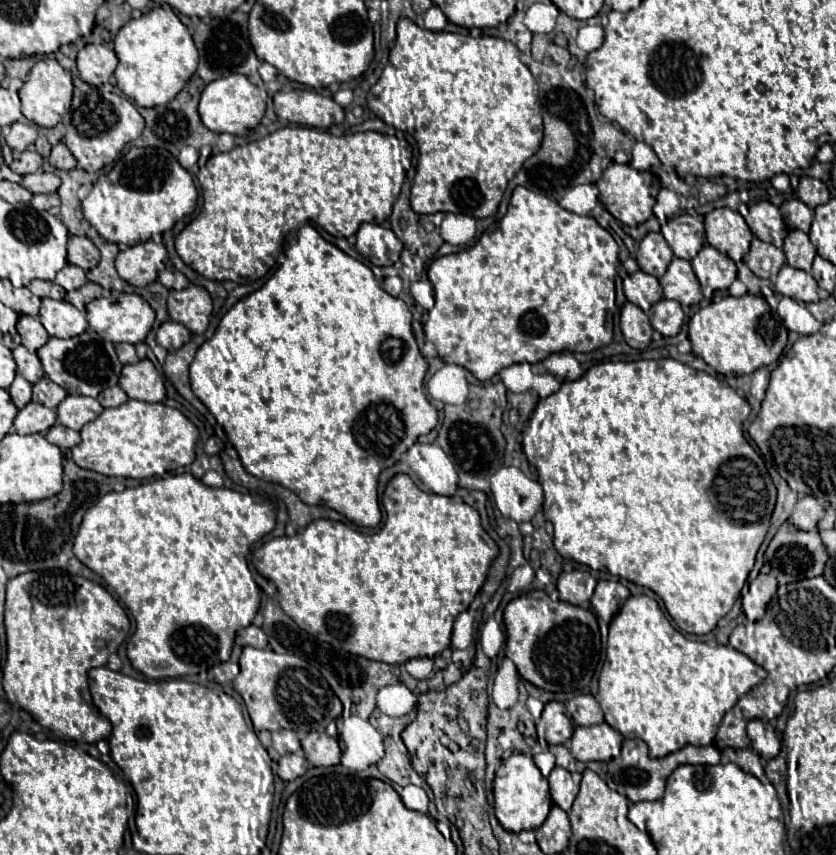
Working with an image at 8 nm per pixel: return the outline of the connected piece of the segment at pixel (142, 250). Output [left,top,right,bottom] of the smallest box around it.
[116,241,168,287]

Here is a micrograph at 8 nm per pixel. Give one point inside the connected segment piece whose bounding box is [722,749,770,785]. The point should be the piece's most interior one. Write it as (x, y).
(746, 759)

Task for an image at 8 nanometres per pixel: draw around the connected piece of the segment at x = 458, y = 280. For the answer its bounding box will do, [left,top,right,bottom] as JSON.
[424,187,619,381]

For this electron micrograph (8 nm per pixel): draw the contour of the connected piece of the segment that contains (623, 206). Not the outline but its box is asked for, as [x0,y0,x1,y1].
[596,163,658,227]

